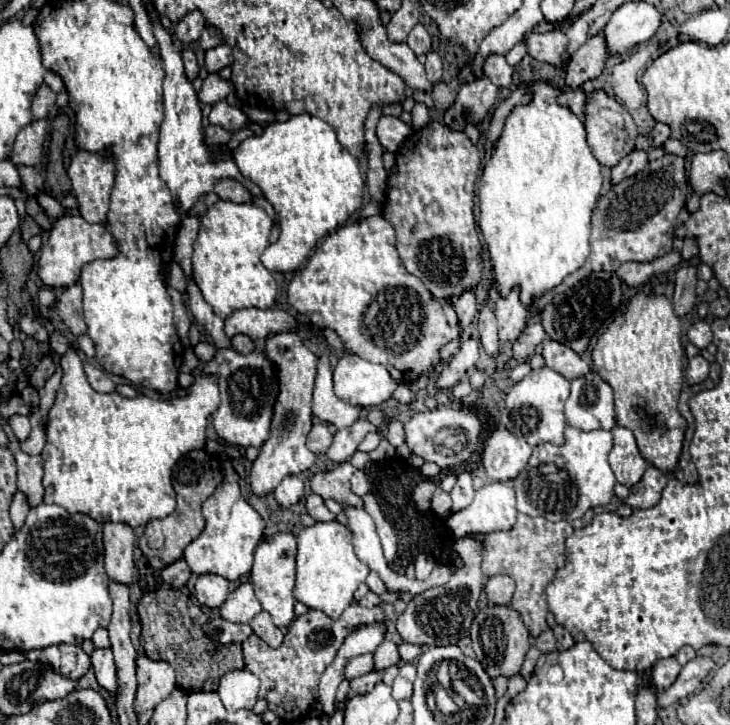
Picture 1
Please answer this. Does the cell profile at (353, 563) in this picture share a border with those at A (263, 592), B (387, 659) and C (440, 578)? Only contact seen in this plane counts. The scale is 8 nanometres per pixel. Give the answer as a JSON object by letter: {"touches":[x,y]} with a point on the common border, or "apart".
{"A":{"touches":[295,567]},"B":"apart","C":{"touches":[354,549]}}

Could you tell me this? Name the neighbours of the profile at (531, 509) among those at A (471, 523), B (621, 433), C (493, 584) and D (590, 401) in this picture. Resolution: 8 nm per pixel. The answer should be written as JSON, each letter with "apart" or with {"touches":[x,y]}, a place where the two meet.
{"A":{"touches":[515,501]},"B":{"touches":[608,455]},"C":"apart","D":{"touches":[588,430]}}

